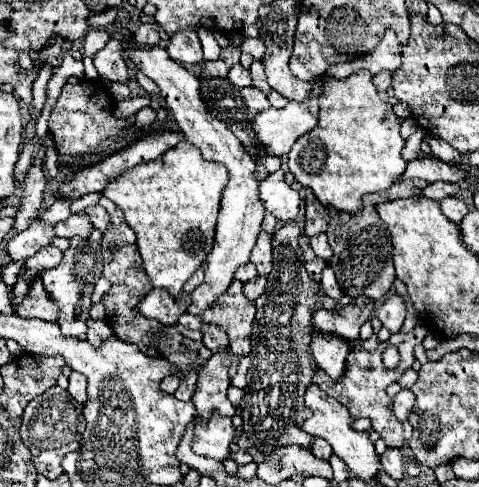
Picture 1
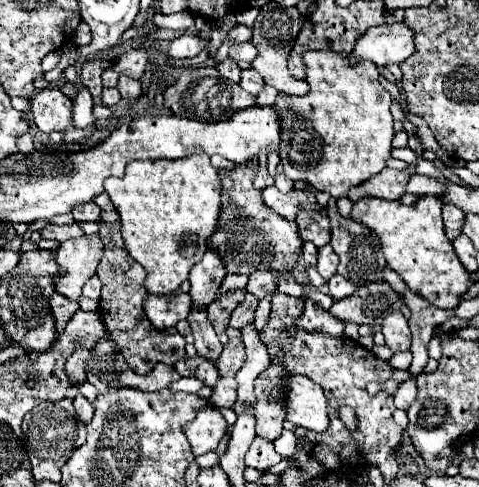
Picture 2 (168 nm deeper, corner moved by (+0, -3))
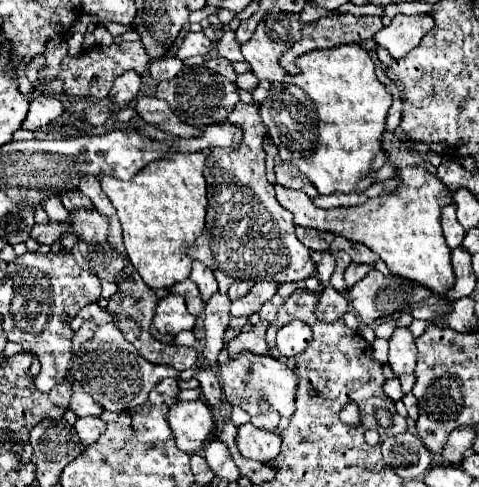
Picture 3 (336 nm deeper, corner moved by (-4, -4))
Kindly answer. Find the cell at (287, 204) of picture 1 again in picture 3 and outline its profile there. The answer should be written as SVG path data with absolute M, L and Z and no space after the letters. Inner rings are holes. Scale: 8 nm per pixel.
M384 132L382 148L388 152L390 162L396 166L396 176L404 180L394 194L370 198L360 206L322 210L316 208L312 198L304 192L288 190L276 184L276 198L286 210L294 214L296 226L328 230L348 240L368 244L388 264L392 274L414 280L416 284L430 288L438 296L446 296L446 292L454 286L456 280L454 268L450 264L450 248L444 242L440 224L442 208L452 202L450 190L426 170L418 154L408 154L410 146L398 140L392 132Z

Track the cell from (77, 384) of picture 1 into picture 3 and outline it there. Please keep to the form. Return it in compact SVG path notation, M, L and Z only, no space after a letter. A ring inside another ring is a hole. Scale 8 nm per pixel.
M84 416L84 418L76 420L76 430L78 430L82 444L88 446L94 440L98 440L98 436L106 430L106 424L102 422L100 416Z

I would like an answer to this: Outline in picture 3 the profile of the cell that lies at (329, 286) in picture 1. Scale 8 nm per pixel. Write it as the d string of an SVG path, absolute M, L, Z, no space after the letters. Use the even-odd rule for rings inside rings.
M350 264L348 268L346 268L346 272L344 272L344 282L346 282L346 286L348 288L352 288L354 284L358 284L370 270L372 270L374 266L366 266L366 264Z

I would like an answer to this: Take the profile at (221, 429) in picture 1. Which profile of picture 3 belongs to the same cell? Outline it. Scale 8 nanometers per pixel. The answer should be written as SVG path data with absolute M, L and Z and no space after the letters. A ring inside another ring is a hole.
M204 400L174 404L168 412L168 424L174 432L176 446L186 454L202 452L216 430L214 414Z

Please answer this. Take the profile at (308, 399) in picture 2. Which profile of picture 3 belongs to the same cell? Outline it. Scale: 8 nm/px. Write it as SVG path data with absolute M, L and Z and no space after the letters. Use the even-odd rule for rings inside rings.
M242 354L236 360L228 360L228 364L220 366L222 374L222 384L224 384L224 394L226 400L232 406L241 406L251 416L263 411L262 406L270 406L276 410L280 416L290 418L294 412L294 396L298 392L298 376L294 376L292 368L282 364L280 360L272 356L254 356L254 354ZM248 368L252 374L248 376Z

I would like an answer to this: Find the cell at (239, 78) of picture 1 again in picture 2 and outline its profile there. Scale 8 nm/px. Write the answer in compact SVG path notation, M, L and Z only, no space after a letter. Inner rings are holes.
M224 59L222 63L216 63L216 69L220 71L222 77L226 77L226 79L238 83L238 79L240 79L240 67L236 65L236 61L232 61L232 59Z

